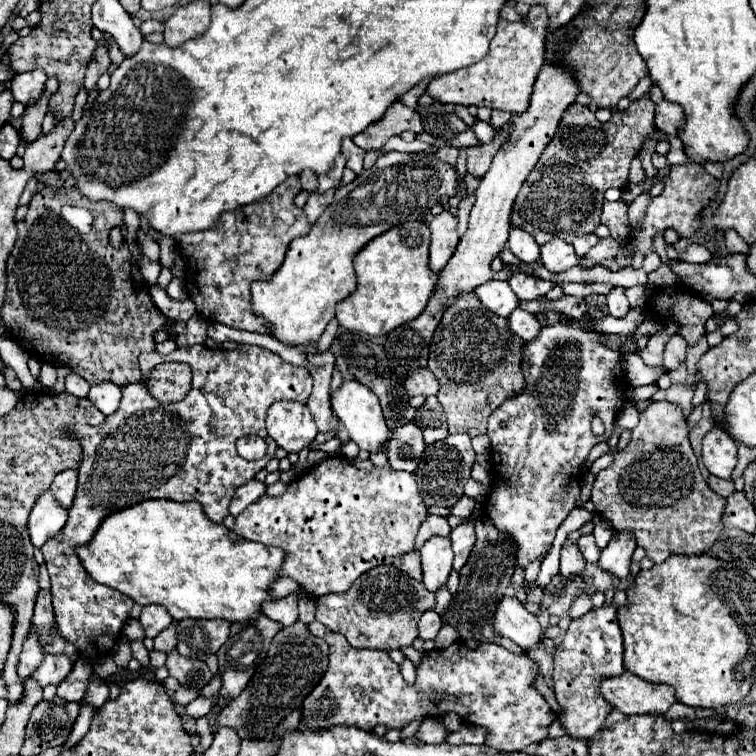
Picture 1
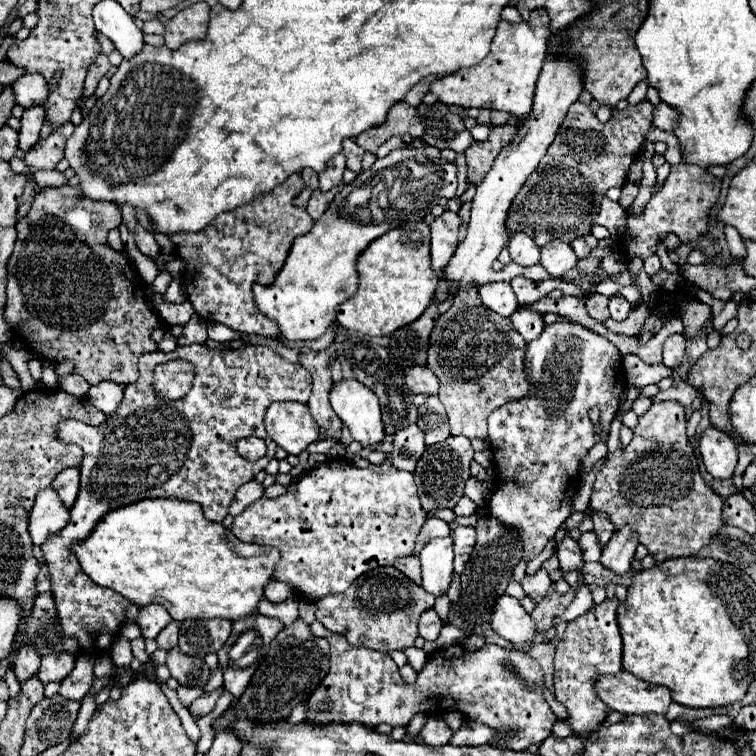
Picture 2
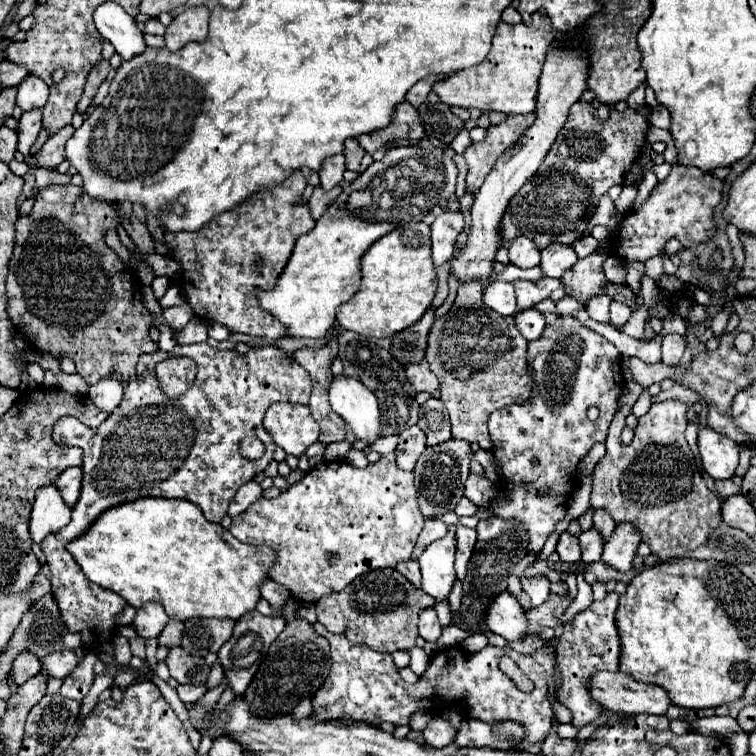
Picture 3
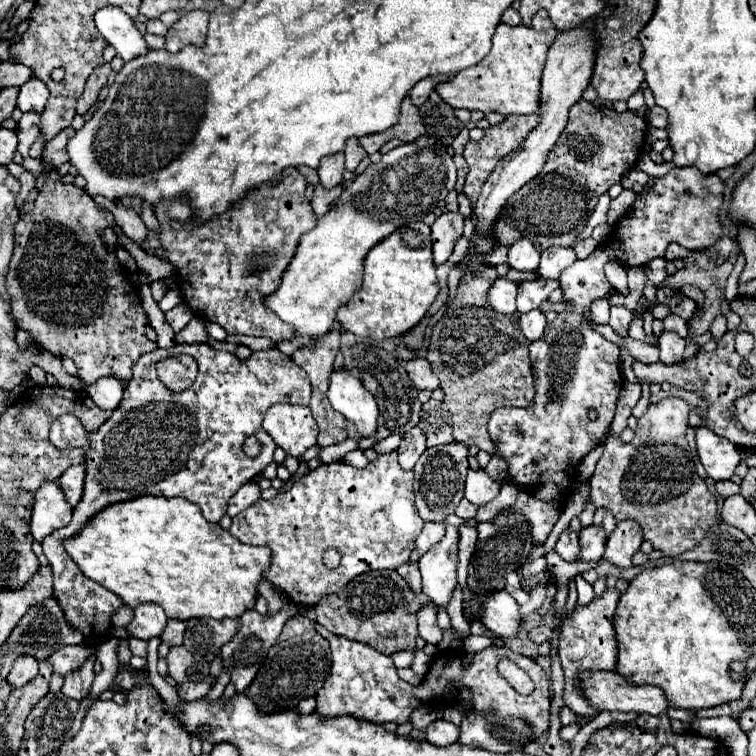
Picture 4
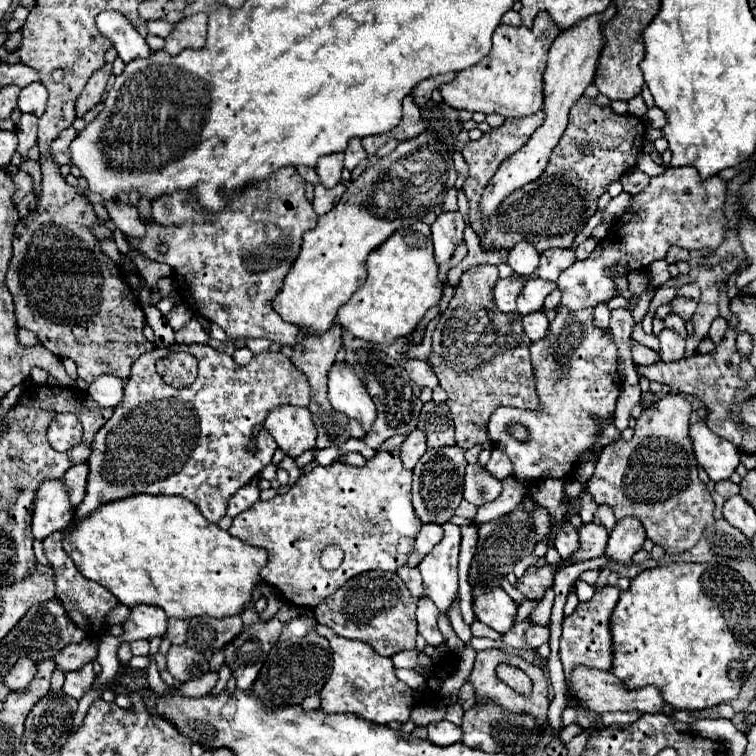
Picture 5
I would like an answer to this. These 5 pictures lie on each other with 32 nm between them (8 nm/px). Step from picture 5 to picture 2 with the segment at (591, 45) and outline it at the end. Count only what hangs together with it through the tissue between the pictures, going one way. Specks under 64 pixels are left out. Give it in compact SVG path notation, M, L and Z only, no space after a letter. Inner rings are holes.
M548 58L548 60L546 60L546 62L544 62L544 66L542 66L542 72L540 72L540 76L538 76L538 82L536 82L536 92L534 92L534 104L532 104L532 112L528 112L528 114L526 114L526 116L524 116L524 118L522 118L522 120L520 120L520 124L518 124L518 130L516 130L516 136L514 136L514 140L512 140L512 144L506 144L506 146L504 146L504 148L502 148L502 150L500 150L500 154L498 154L498 156L496 156L496 160L494 160L494 164L492 164L492 168L490 168L490 172L488 172L488 174L486 174L486 178L484 178L484 180L482 180L482 184L480 184L480 186L478 186L478 190L476 190L476 196L474 196L474 202L472 202L472 214L470 214L470 222L468 222L468 234L466 234L466 238L464 238L464 240L462 240L462 242L460 242L460 244L458 244L458 248L456 248L456 252L454 252L454 256L452 256L452 260L450 260L450 262L448 262L448 266L446 266L446 268L444 268L444 282L446 282L446 286L448 286L448 296L454 296L454 294L456 294L456 292L458 292L458 290L462 290L462 288L468 288L468 286L480 286L480 284L486 284L486 282L494 282L494 280L500 280L500 272L520 272L520 274L518 274L518 276L524 276L524 277L526 277L526 274L524 274L524 270L526 270L526 268L524 268L524 267L522 267L522 266L520 266L520 265L518 265L518 264L515 264L515 265L507 265L507 269L503 269L503 270L501 270L501 271L499 271L499 272L494 272L494 270L492 270L492 262L494 262L494 260L496 260L496 256L498 256L498 254L500 254L500 250L502 250L502 248L504 248L504 246L506 246L506 238L508 238L508 228L506 228L506 216L508 216L508 210L510 210L510 206L512 206L512 200L514 200L514 198L516 198L516 194L518 194L518 192L520 192L520 188L522 188L522 184L524 184L524 182L526 182L526 178L528 178L528 176L530 176L530 174L532 174L532 172L534 172L534 168L536 168L536 166L538 166L538 162L540 162L540 158L542 158L542 156L544 156L544 152L546 152L546 150L548 150L548 146L550 146L550 144L552 144L552 140L554 140L554 136L556 136L556 132L558 132L558 128L560 128L560 124L562 124L562 120L564 120L564 116L566 116L566 112L568 112L568 108L570 108L570 106L572 106L572 104L574 104L574 102L576 102L576 100L578 100L578 96L580 96L580 92L582 92L582 90L584 90L584 88L582 88L582 78L580 78L580 68L578 68L578 66L576 66L576 64L574 64L574 62L572 62L572 60L562 60L562 58L560 58L560 60L554 60L554 58Z

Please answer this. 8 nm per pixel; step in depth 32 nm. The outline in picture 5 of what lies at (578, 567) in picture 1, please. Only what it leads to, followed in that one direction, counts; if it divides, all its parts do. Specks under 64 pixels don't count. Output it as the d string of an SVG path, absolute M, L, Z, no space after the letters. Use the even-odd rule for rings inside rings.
M566 524L560 534L556 536L556 542L554 542L554 548L558 550L558 554L562 556L562 560L570 560L578 548L578 532Z

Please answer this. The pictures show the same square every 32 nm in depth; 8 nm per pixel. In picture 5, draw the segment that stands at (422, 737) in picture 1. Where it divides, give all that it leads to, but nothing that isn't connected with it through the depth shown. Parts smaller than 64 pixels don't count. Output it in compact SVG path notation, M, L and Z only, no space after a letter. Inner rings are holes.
M434 722L428 724L428 740L436 746L450 746L462 740L462 730L460 726L454 726L452 722Z

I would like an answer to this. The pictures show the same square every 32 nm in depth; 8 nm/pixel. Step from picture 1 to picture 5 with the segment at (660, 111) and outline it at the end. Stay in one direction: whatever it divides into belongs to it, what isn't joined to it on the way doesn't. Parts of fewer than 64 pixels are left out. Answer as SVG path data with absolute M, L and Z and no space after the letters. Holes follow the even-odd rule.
M656 106L650 108L646 114L644 114L644 122L646 126L652 126L652 128L662 128L666 124L666 116L662 110L658 110Z

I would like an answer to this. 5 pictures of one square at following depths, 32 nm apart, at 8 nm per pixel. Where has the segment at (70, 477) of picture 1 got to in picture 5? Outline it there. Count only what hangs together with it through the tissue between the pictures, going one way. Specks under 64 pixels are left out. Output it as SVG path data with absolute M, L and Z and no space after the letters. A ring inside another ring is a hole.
M76 464L76 466L68 468L68 472L62 476L62 482L64 482L66 490L68 490L72 506L78 506L82 502L82 498L84 498L86 476L88 476L88 464Z

